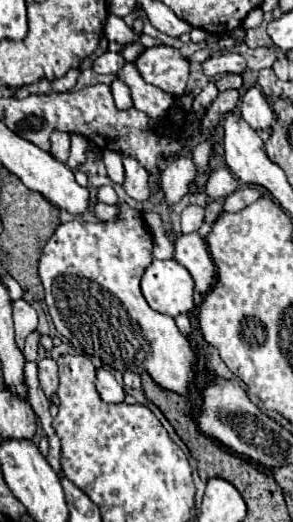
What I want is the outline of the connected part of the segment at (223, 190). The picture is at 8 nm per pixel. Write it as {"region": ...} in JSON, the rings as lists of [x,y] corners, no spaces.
{"region":[[[217,167],[207,173],[205,193],[209,197],[227,197],[237,189],[237,179],[231,175],[227,167]]]}

